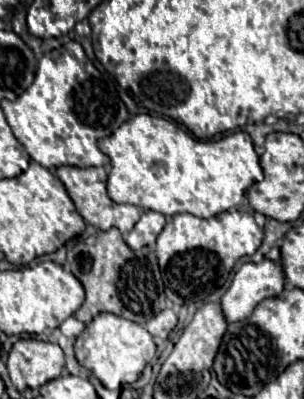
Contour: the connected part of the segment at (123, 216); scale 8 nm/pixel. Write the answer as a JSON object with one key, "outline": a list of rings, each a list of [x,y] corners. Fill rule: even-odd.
{"outline":[[[60,166],[56,168],[56,176],[62,180],[62,184],[66,186],[72,202],[76,204],[76,210],[80,212],[80,216],[100,228],[100,230],[108,230],[108,228],[118,228],[122,234],[130,232],[132,226],[136,224],[136,220],[140,220],[140,208],[132,206],[132,204],[116,204],[114,200],[110,200],[108,192],[106,192],[106,170],[104,168],[76,168],[76,166]]]}

